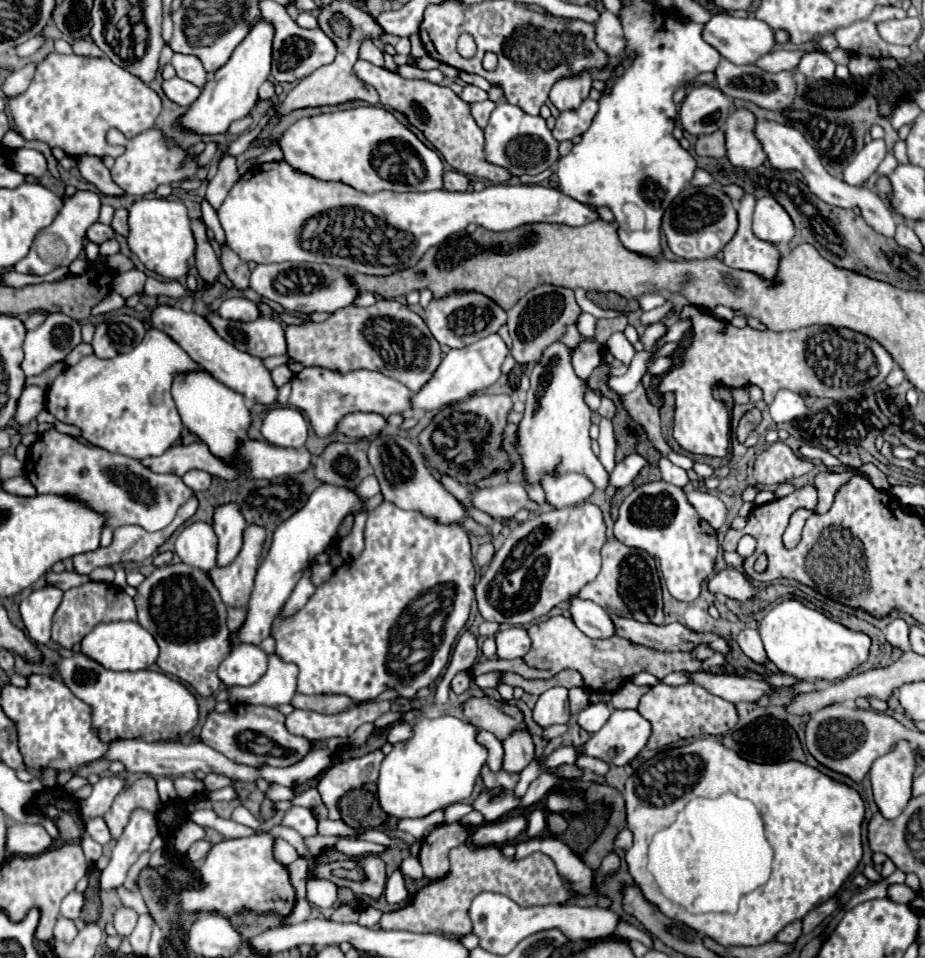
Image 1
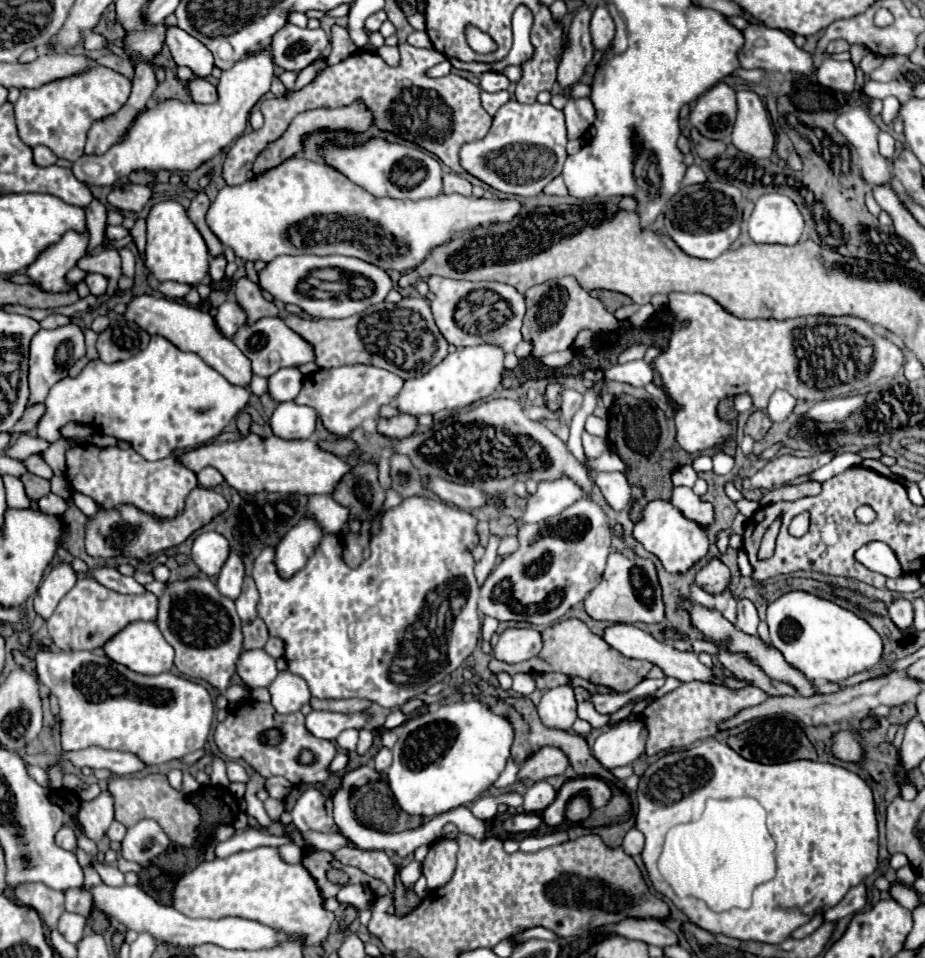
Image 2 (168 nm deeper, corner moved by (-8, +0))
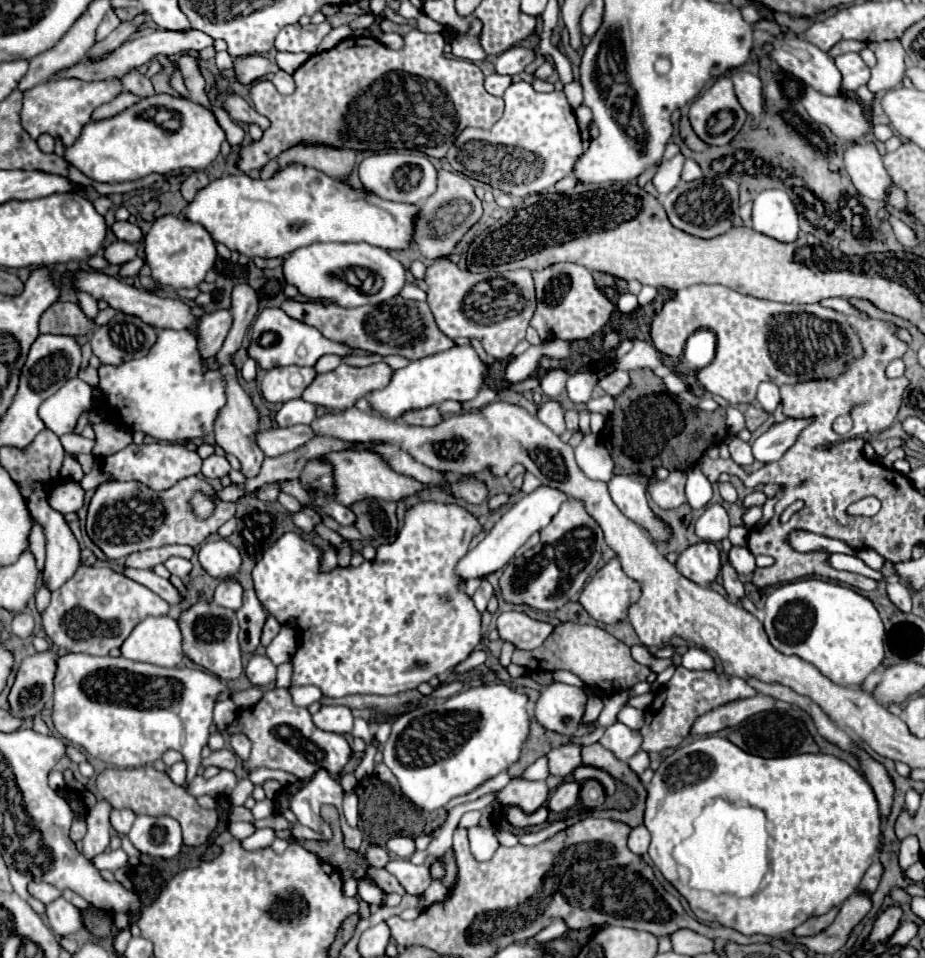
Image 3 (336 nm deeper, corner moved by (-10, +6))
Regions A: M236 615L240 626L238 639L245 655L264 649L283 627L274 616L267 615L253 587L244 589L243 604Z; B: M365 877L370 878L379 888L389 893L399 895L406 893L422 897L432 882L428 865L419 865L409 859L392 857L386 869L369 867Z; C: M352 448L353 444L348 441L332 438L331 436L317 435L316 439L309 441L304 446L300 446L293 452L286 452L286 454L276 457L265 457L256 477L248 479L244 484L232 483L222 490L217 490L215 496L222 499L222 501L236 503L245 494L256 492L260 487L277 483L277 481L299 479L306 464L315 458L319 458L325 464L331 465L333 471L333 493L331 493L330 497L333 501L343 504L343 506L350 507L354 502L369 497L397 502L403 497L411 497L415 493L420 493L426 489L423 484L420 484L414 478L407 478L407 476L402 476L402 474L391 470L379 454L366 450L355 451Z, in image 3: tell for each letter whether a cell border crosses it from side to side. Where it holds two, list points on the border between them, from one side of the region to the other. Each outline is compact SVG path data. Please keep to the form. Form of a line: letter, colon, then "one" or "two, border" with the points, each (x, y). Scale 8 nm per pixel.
A: two, border (267, 615), (262, 623), (260, 632), (260, 647)
B: two, border (384, 869), (395, 877), (405, 891)
C: two, border (352, 449), (327, 450), (318, 457)

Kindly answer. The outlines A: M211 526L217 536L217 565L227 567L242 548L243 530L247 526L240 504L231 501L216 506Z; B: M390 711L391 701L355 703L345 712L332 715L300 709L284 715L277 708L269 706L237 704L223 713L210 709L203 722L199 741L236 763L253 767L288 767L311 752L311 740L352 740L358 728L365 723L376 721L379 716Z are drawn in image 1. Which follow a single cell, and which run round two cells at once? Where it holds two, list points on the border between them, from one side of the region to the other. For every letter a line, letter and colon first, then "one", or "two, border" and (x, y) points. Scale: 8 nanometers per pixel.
A: one
B: two, border (285, 715), (285, 727), (295, 735), (300, 735), (310, 740)

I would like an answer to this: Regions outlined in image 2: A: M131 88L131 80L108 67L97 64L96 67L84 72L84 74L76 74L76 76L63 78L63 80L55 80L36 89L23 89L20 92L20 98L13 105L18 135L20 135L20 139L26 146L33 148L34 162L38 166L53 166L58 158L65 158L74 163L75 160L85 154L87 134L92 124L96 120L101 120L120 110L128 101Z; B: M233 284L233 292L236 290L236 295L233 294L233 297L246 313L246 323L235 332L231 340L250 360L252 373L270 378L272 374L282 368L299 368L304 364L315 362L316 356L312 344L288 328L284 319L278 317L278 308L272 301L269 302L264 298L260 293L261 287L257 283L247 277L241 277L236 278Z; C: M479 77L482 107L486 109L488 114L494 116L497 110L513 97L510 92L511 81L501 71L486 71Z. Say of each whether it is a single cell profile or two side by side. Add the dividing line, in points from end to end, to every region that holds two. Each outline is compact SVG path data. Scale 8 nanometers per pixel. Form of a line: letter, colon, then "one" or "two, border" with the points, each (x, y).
A: two, border (33, 148), (36, 145), (45, 145), (57, 158)
B: two, border (277, 317), (274, 315), (264, 316), (245, 325)
C: two, border (509, 90), (495, 91), (481, 91)

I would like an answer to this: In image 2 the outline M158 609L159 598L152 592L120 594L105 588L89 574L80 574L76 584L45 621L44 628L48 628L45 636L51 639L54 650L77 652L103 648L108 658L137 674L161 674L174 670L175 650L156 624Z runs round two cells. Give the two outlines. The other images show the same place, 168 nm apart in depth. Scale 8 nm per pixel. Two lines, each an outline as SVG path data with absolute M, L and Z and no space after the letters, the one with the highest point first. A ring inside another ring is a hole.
M89 574L79 575L76 584L66 594L45 621L48 628L45 636L51 639L52 648L59 651L91 651L103 648L128 624L138 621L155 621L159 609L159 598L152 592L140 595L120 594L105 588Z
M138 621L128 624L103 647L108 658L123 664L137 674L155 675L174 670L175 650L166 642L156 621Z

